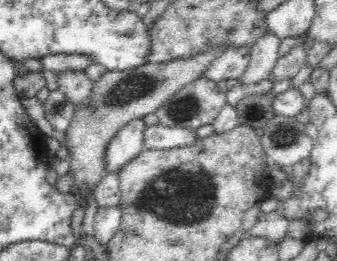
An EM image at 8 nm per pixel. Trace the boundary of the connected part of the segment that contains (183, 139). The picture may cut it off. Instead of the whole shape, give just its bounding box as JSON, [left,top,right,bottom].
[143,124,197,150]

